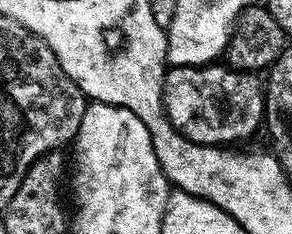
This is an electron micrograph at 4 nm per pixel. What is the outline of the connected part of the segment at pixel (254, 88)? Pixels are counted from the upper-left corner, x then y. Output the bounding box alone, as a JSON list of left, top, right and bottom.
[164,66,265,146]

